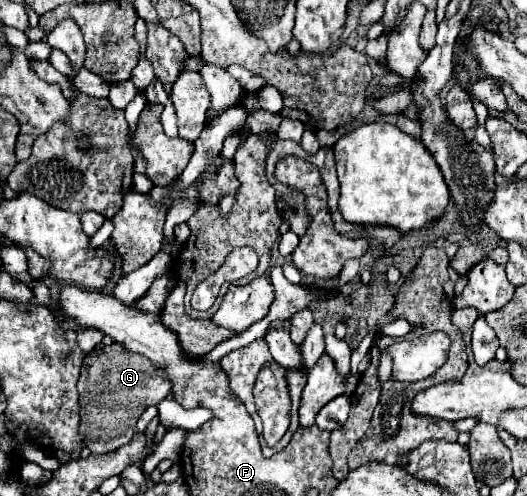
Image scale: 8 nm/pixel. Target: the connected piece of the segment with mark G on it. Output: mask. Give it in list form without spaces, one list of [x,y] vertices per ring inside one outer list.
[[[113,343],[104,348],[98,348],[90,354],[86,354],[80,370],[78,380],[78,394],[80,394],[80,426],[78,434],[84,438],[84,446],[90,448],[92,456],[104,456],[106,452],[118,450],[122,444],[128,444],[136,432],[136,420],[140,418],[142,410],[146,406],[156,406],[160,400],[170,396],[170,384],[160,378],[158,372],[154,372],[150,360],[143,356],[126,352],[120,346]]]

